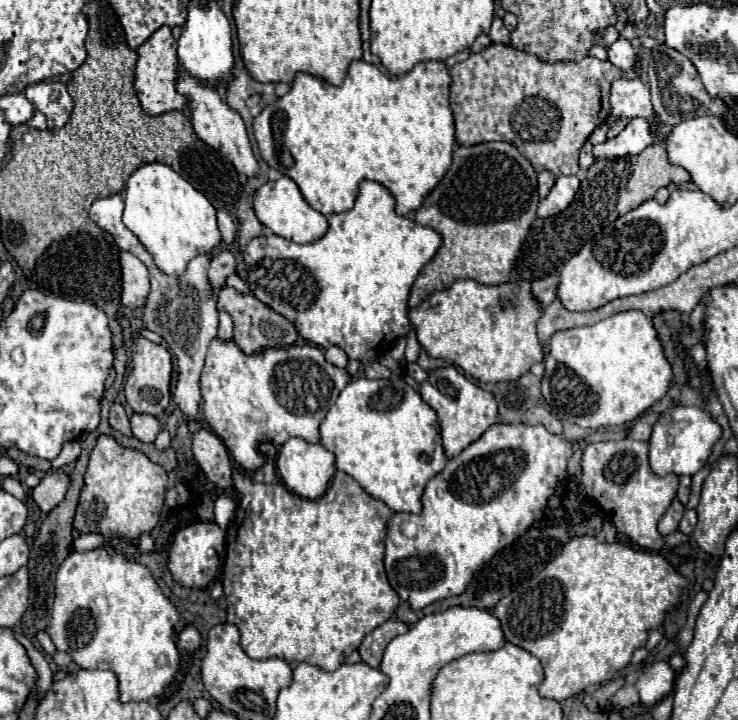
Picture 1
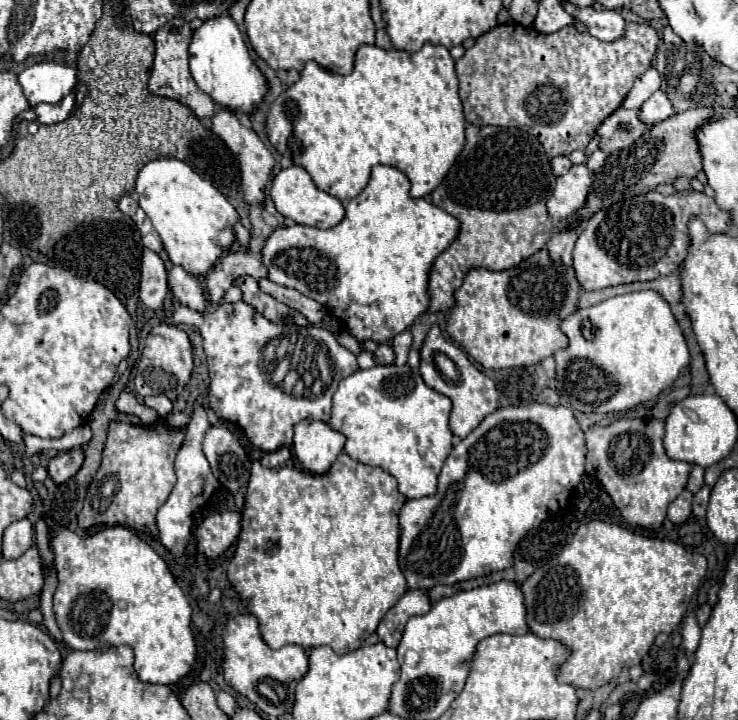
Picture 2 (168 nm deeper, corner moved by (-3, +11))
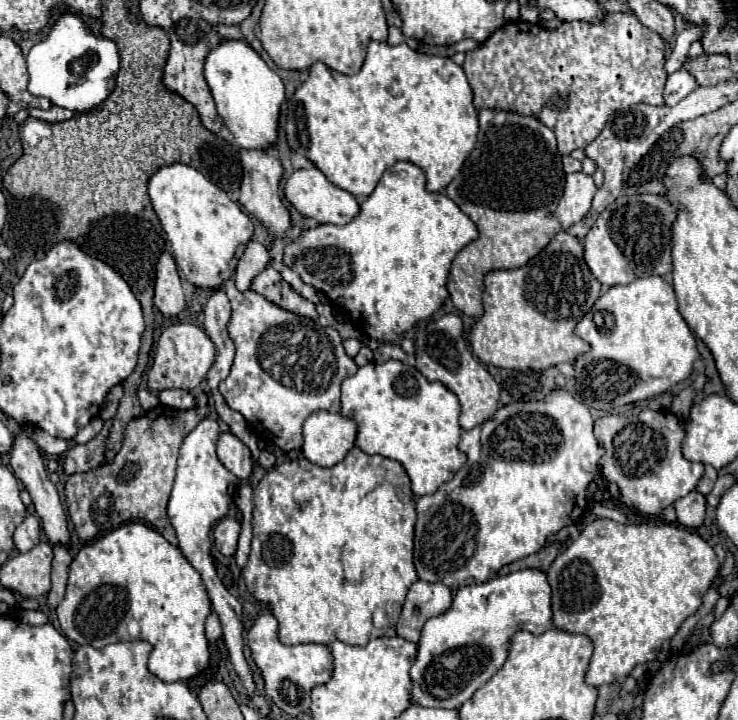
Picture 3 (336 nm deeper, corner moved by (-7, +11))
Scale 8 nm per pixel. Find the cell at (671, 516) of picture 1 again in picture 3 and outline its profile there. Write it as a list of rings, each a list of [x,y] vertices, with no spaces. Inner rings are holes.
[[[690,491],[686,497],[674,503],[678,523],[684,527],[700,527],[706,515],[706,499],[698,491]]]

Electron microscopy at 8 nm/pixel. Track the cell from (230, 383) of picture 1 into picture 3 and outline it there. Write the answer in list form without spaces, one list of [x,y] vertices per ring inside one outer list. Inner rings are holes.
[[[233,279],[225,281],[223,288],[231,305],[228,331],[236,345],[236,359],[230,375],[220,383],[220,393],[234,411],[242,413],[244,419],[252,423],[252,427],[258,427],[256,423],[260,421],[266,431],[276,435],[276,445],[280,449],[284,449],[286,453],[292,449],[300,449],[304,419],[318,409],[326,409],[332,413],[340,411],[340,383],[346,377],[352,377],[358,367],[354,359],[346,355],[342,339],[334,327],[318,325],[308,317],[300,317],[292,311],[272,305],[256,291],[240,293]]]

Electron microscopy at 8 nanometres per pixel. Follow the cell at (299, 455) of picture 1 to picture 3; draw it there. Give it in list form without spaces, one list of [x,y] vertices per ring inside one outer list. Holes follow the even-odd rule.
[[[314,411],[304,421],[304,455],[320,467],[334,467],[354,447],[356,423],[330,411]]]

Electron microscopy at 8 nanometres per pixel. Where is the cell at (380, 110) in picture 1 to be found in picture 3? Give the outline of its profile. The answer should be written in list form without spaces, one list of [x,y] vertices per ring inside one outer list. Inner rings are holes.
[[[370,41],[368,45],[368,55],[366,55],[366,61],[362,65],[362,69],[356,73],[356,75],[342,75],[334,69],[328,69],[324,63],[314,63],[312,69],[310,69],[310,77],[308,81],[304,81],[294,97],[288,101],[288,121],[286,121],[286,137],[288,137],[288,145],[292,151],[308,157],[334,185],[338,185],[340,189],[346,189],[350,191],[352,195],[370,195],[376,187],[376,183],[380,181],[382,173],[390,167],[390,161],[412,161],[416,163],[418,167],[424,169],[426,173],[426,179],[428,179],[428,185],[426,189],[428,191],[444,191],[448,187],[448,183],[460,173],[468,153],[474,149],[476,145],[476,135],[478,135],[478,111],[472,103],[472,89],[468,85],[468,79],[462,71],[460,65],[456,65],[450,57],[436,57],[436,55],[426,55],[426,53],[420,53],[420,51],[414,51],[410,49],[406,43],[400,43],[400,45],[388,45],[388,43],[380,43],[380,41]]]

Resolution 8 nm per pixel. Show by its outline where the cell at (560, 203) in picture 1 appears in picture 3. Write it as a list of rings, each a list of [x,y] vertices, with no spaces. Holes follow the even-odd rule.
[[[580,171],[580,173],[572,173],[566,177],[564,193],[556,207],[556,217],[562,229],[568,229],[570,225],[586,217],[586,213],[590,211],[594,193],[596,193],[596,185],[590,175]]]

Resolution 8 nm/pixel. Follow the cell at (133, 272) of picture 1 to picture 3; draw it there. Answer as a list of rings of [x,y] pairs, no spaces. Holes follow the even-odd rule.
[[[162,253],[158,267],[156,267],[154,305],[166,317],[178,315],[186,305],[182,283],[178,277],[178,269],[176,269],[174,257],[170,253]]]

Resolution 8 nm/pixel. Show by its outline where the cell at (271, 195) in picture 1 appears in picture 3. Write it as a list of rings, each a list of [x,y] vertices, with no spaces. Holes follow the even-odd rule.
[[[310,167],[310,169],[298,169],[294,171],[284,187],[284,195],[286,199],[306,217],[316,219],[318,223],[332,223],[332,225],[346,225],[350,223],[358,211],[360,205],[356,201],[356,197],[340,187],[336,187],[334,183],[330,183],[326,179],[326,175],[318,169],[318,167]]]

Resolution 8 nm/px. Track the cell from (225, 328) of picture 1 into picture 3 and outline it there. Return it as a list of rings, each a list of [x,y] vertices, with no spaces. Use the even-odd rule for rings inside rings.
[[[250,241],[244,255],[238,261],[234,283],[238,291],[248,291],[252,285],[252,279],[266,269],[266,265],[272,261],[268,249],[256,241]]]

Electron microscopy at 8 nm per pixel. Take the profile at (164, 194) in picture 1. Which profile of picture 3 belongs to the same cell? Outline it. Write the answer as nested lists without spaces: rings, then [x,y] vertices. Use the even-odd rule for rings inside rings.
[[[182,163],[158,169],[148,183],[148,193],[172,243],[176,265],[184,277],[202,289],[218,289],[230,279],[234,273],[232,261],[244,253],[254,233],[252,219],[240,209],[240,205],[230,201],[230,197],[200,171]]]

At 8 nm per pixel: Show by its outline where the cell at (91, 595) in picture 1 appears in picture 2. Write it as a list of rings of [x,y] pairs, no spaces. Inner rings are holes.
[[[108,527],[88,537],[60,529],[52,549],[58,571],[56,623],[72,649],[128,645],[134,651],[136,675],[154,685],[176,683],[190,671],[196,657],[190,631],[192,607],[164,559],[148,543],[126,527]]]

